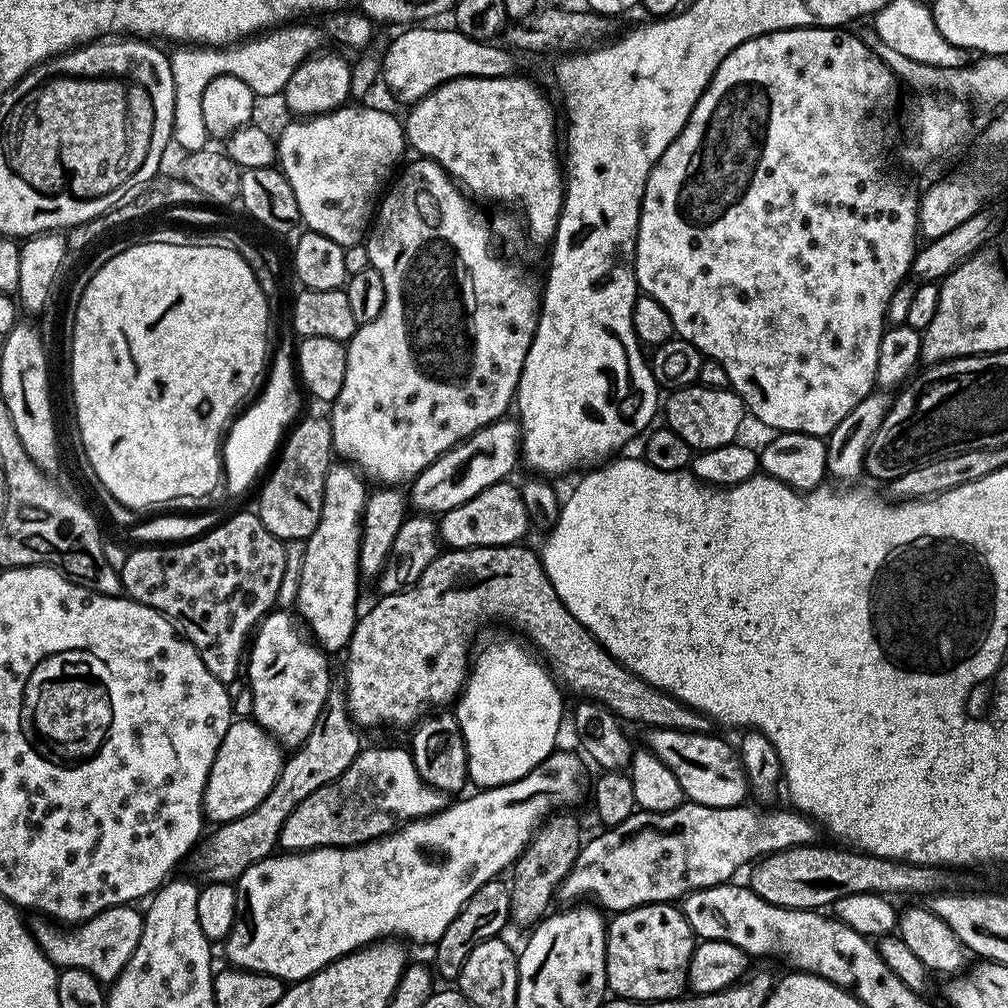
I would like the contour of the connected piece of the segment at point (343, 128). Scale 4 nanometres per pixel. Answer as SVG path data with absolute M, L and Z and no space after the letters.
M348 104L320 116L293 121L277 135L277 163L294 190L301 221L309 231L320 233L344 247L361 243L375 219L381 196L395 173L394 168L407 149L401 119L366 104Z

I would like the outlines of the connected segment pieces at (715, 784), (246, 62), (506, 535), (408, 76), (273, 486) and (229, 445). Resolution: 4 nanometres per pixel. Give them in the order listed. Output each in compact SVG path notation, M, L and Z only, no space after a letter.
M653 728L647 733L646 747L660 758L678 778L685 797L691 803L711 808L734 808L749 799L748 779L744 777L744 768L735 747L732 748L716 734L705 732L683 732L669 728Z
M292 22L287 26L277 26L271 30L265 30L247 40L239 41L227 46L176 46L168 52L170 62L170 74L174 74L174 122L172 123L172 138L175 147L181 148L181 153L197 152L202 146L200 136L205 135L204 123L202 122L202 90L214 82L219 76L233 76L242 78L246 86L257 98L264 96L279 97L284 87L290 82L290 74L298 70L301 62L312 59L321 51L326 44L326 33L323 27L312 24L300 24L304 22Z
M512 482L490 486L482 490L478 498L470 498L470 502L454 506L454 510L439 517L438 527L441 541L449 549L519 544L525 539L523 536L530 532L526 506L520 497L519 487L515 483L512 485Z
M432 26L405 27L397 31L400 33L389 42L388 48L383 49L382 80L388 84L401 105L414 105L438 86L463 76L494 78L511 76L517 71L517 57L507 47L495 48L495 43L466 38L466 34L456 31L452 26L428 27Z
M324 419L304 420L298 424L287 433L279 449L278 459L275 461L276 469L274 464L267 473L268 481L260 492L260 508L258 507L258 515L266 530L270 530L270 534L285 542L305 541L314 526L318 526L318 518L322 514L322 490L326 486L326 474L334 463L331 423Z
M291 351L289 353L280 352L276 356L276 361L274 360L275 356L271 361L270 371L267 373L267 376L269 375L268 385L265 386L264 393L257 398L256 404L250 405L248 409L245 407L231 421L226 432L226 439L222 444L222 472L226 477L226 488L228 484L228 488L232 492L246 491L251 486L252 479L260 471L263 473L269 467L286 429L293 423L292 415L296 412L296 388L298 389L298 376L294 371L294 356Z

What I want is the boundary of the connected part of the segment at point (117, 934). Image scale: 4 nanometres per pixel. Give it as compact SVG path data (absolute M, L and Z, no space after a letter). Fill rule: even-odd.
M119 904L113 908L107 908L98 913L94 918L84 921L72 927L64 927L56 922L49 922L47 919L37 919L37 924L31 925L30 931L32 937L36 939L37 946L44 951L44 957L52 964L55 964L57 969L65 968L81 968L89 971L90 974L97 979L99 984L110 986L122 974L122 970L130 962L130 958L134 954L134 950L138 946L138 938L142 938L142 926L144 918L141 909L132 904Z

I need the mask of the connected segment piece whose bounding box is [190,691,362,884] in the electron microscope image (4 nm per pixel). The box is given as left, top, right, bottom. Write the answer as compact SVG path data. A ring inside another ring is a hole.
M331 692L325 695L306 740L285 759L274 790L270 790L270 794L266 794L266 798L262 798L262 802L258 802L250 814L242 814L242 818L219 825L209 840L204 838L199 841L198 847L191 853L190 861L193 870L201 876L201 881L213 884L235 882L244 871L254 866L254 862L273 855L280 842L282 826L286 826L286 818L290 818L290 814L294 814L296 807L306 802L314 790L341 776L362 751L361 733L348 712L345 693Z

